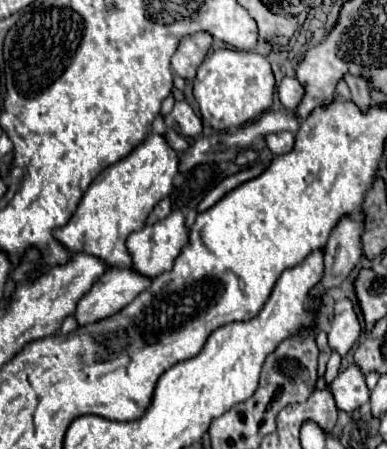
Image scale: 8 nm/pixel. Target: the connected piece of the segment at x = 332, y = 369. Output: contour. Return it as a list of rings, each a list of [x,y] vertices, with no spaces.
[[[332,353],[332,357],[328,359],[328,365],[326,365],[326,373],[324,373],[324,381],[330,385],[334,379],[336,379],[336,375],[338,375],[338,367],[340,367],[340,355],[338,353]]]

